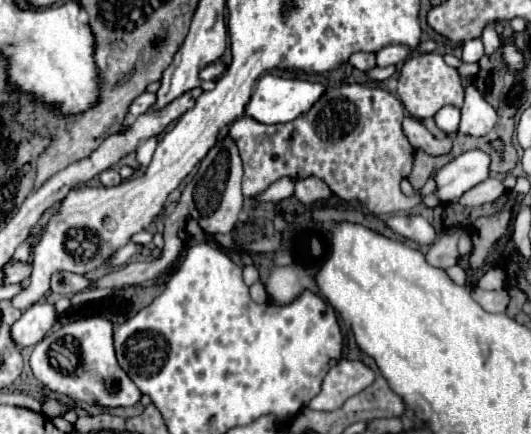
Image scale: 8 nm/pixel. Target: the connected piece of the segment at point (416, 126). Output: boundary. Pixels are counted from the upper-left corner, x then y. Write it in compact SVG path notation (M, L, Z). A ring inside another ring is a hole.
M407 116L403 120L403 132L405 132L405 136L409 138L409 142L415 150L423 150L431 156L441 156L441 154L447 154L451 150L451 140L449 138L437 140L417 118Z

